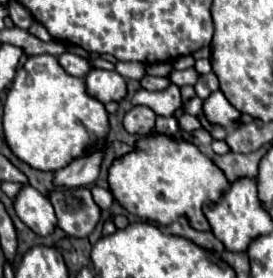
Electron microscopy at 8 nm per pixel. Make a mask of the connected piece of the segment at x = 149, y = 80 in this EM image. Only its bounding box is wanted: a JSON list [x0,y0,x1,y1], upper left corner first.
[140,75,170,91]

